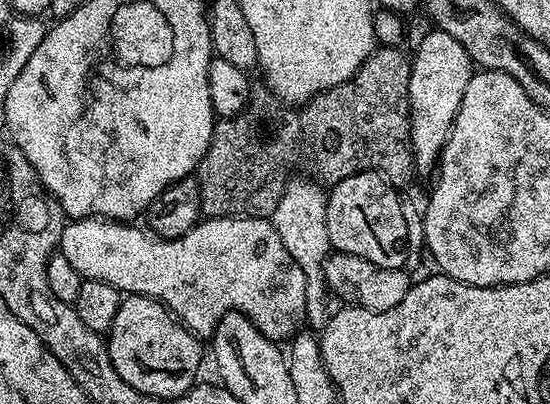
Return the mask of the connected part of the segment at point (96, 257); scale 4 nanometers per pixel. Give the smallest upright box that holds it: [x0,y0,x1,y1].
[58,218,305,344]

